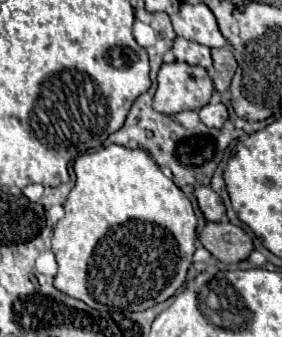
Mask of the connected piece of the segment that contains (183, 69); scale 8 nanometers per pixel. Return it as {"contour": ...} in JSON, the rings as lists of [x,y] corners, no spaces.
{"contour":[[[186,62],[162,64],[158,70],[154,110],[162,114],[200,110],[210,102],[212,90],[212,78],[202,66],[190,66]]]}

